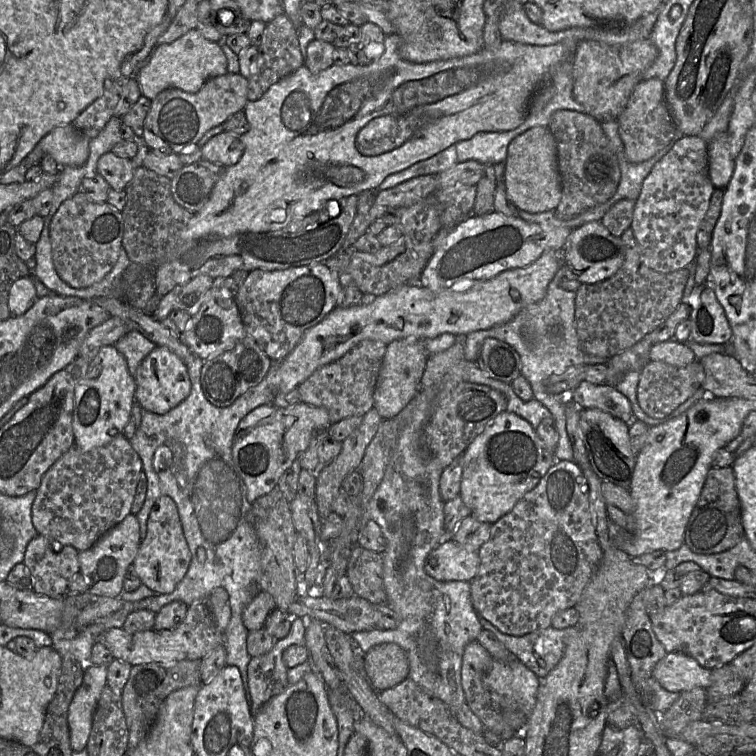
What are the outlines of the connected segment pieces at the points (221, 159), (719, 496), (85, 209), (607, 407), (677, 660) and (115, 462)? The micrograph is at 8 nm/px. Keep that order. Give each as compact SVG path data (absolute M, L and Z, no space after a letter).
M221 132L213 136L202 148L202 159L229 167L242 157L244 145L240 136L230 132Z
M732 466L711 467L685 528L684 543L695 553L716 554L731 549L745 537L742 508Z
M80 191L66 199L54 214L49 227L52 258L59 277L77 289L101 281L119 257L123 232L121 212L107 202L91 202Z
M581 381L571 392L572 400L582 408L599 409L625 422L628 427L638 420L626 396L606 384Z
M672 652L657 662L652 678L665 690L681 693L695 687L707 689L710 686L711 670L700 666L689 655Z
M122 434L114 437L107 445L88 452L81 451L75 444L64 453L44 474L32 504L32 523L38 534L54 544L69 545L79 552L90 549L104 534L120 523L128 514L136 493L142 461Z

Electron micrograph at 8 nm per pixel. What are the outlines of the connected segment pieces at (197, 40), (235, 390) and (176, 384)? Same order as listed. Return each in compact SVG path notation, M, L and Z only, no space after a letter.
M194 28L171 43L157 45L148 63L138 69L134 78L139 83L142 95L152 101L161 91L168 88L196 93L207 80L226 74L227 66L226 55L218 42L206 39Z
M245 336L232 349L203 362L200 382L207 400L216 407L228 407L250 388L258 385L274 362L250 336Z
M156 346L138 366L134 377L135 402L143 410L155 414L166 414L183 400L191 392L191 380L186 363L166 347Z

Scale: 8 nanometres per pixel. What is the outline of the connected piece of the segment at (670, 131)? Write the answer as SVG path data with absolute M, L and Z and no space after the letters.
M651 78L639 82L617 122L626 158L631 163L644 162L666 147L677 129L665 100L664 81Z

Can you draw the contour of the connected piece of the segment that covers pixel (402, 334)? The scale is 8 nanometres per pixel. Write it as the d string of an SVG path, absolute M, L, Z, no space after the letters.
M563 249L549 250L528 266L505 270L490 279L464 279L454 283L450 288L439 291L430 290L415 282L402 285L378 296L369 304L336 307L321 322L308 329L295 348L279 363L279 384L276 387L276 393L286 394L298 388L317 369L340 359L364 340L381 341L386 345L403 338L415 338L423 341L443 333L456 336L467 335L474 331L486 330L507 323L524 307L539 302L545 297L549 283L562 264Z

